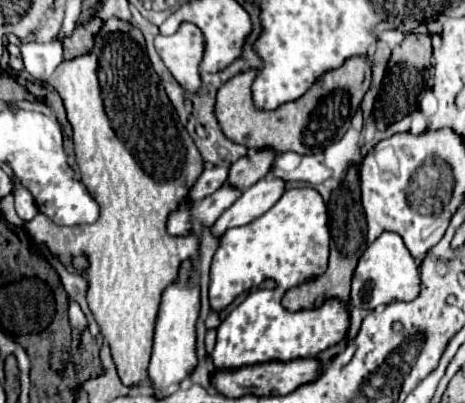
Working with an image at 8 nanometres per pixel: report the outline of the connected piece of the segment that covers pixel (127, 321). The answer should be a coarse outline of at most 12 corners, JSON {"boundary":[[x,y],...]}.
{"boundary":[[105,20],[51,76],[93,224],[25,228],[89,256],[87,302],[149,384],[159,294],[203,172],[141,30]]}

